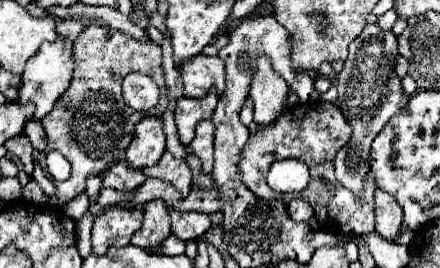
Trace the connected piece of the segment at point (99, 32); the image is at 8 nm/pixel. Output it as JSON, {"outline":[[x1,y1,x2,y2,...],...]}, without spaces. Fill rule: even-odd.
{"outline":[[90,25,74,42,73,53,76,55,76,69,72,85,58,99,54,109,42,119,48,135,48,145,44,151,38,153,38,163,48,179,52,179,46,169,46,155,50,151,60,151,72,165,72,173,66,181,52,181,56,187,56,197,62,205,66,205,76,195,84,193,88,175,100,175,112,163,122,159,122,151,130,145,134,137,136,123,146,115,132,111,124,103,120,89,122,79,132,71,140,71,142,75,154,79,154,83,160,87,160,99,166,99,162,51,160,45,156,45,154,41,140,43,122,31]]}

